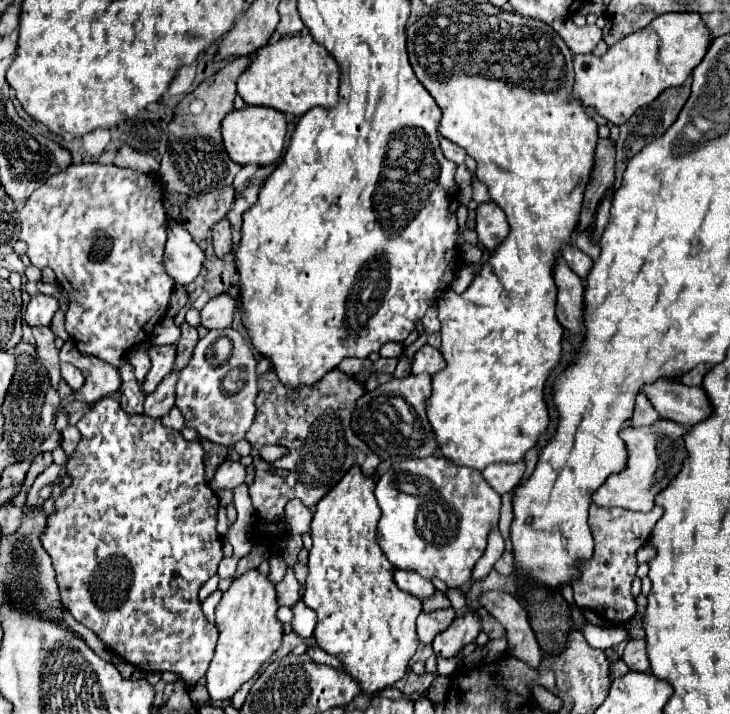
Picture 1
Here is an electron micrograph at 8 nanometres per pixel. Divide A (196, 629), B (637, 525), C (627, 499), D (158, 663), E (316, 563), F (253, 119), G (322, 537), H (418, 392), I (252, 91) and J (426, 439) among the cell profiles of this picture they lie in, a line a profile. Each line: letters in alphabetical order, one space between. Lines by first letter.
A D
B
C
E G
F
H J
I

